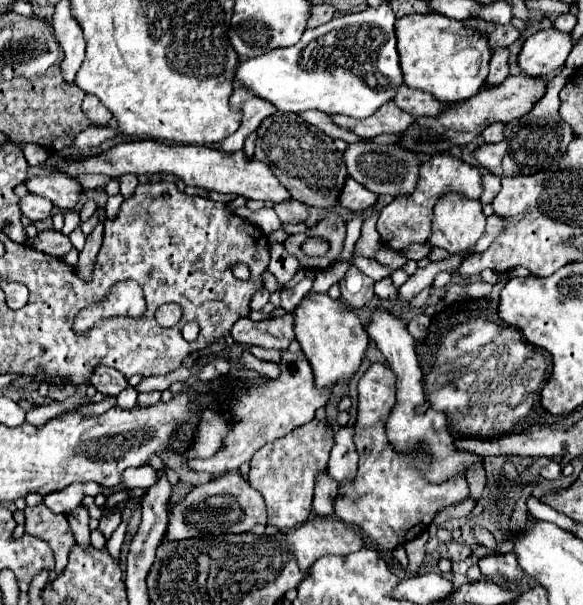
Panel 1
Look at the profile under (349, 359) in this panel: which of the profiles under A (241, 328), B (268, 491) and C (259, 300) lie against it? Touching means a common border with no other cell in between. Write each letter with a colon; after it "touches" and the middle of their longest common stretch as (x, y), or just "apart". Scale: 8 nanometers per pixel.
A: touches (294, 325)
B: apart
C: apart

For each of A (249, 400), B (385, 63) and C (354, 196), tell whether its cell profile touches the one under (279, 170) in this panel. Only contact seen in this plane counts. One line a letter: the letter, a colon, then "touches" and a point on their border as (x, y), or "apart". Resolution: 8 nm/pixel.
A: apart
B: touches (287, 111)
C: touches (340, 190)

